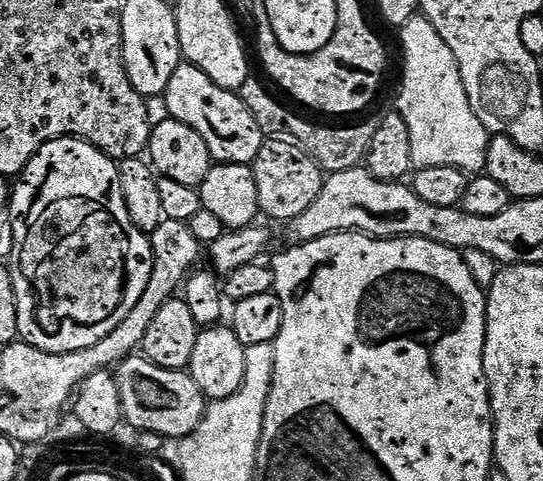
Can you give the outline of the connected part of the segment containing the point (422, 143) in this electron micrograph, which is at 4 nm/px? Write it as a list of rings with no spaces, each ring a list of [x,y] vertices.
[[[423,16],[410,19],[405,26],[399,27],[398,34],[401,44],[404,45],[404,83],[400,86],[398,111],[405,118],[410,130],[413,167],[445,166],[461,170],[468,176],[483,171],[490,135],[482,120],[478,120],[474,108],[470,106],[458,60],[454,60],[454,52],[450,52],[446,40],[442,40],[438,28],[434,28],[434,24]]]

